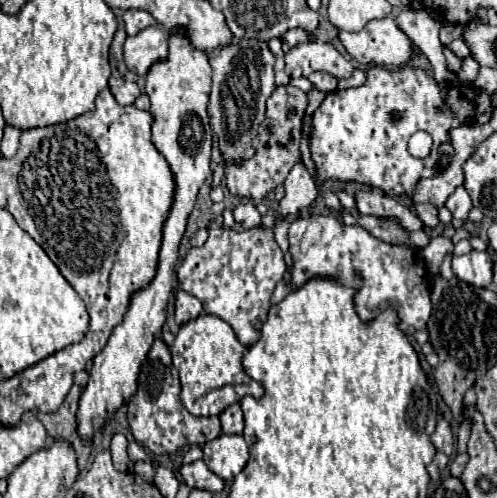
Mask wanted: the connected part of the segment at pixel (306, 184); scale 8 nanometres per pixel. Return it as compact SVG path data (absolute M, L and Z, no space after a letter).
M303 160L291 168L285 180L285 198L281 202L281 216L297 214L301 208L307 208L317 198L317 184L305 168Z

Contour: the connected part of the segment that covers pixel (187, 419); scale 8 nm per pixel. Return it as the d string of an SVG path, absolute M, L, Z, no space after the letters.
M157 336L147 360L141 366L139 372L139 390L137 394L127 402L127 420L131 426L131 432L139 444L143 444L153 454L167 454L175 452L183 446L203 446L209 440L215 440L221 434L219 416L193 416L185 410L181 404L181 384L177 368L171 362L171 352L167 344Z

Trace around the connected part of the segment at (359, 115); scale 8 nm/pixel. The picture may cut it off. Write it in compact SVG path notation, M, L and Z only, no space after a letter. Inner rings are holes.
M371 66L367 70L367 82L357 88L349 90L333 90L325 96L321 106L313 112L313 130L311 130L311 158L317 168L317 180L323 184L325 180L339 180L339 182L357 182L365 186L373 186L383 190L389 196L405 194L411 198L415 184L421 178L437 176L441 168L441 152L439 146L449 142L449 130L457 126L467 126L475 118L479 92L473 86L439 86L435 78L431 78L423 68L403 66L395 72L383 66ZM391 112L399 112L399 120L391 120ZM417 132L429 132L433 138L433 150L427 158L413 158L407 152L409 138Z

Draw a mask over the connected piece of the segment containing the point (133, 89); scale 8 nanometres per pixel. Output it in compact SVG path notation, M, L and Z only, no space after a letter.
M123 82L121 86L115 86L115 88L111 88L111 94L115 96L115 102L117 104L121 104L121 106L125 106L125 104L133 104L135 102L135 98L141 94L141 90L139 90L139 86L135 84L135 82Z

